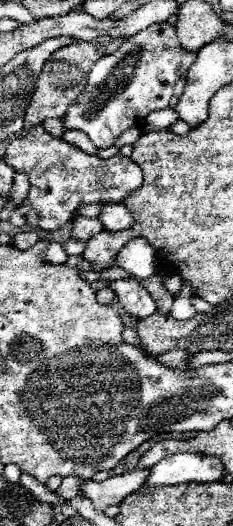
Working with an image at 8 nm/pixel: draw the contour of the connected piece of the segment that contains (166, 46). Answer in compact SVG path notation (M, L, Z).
M170 22L152 24L144 32L138 32L136 36L126 38L116 52L102 56L92 66L90 76L88 76L88 84L86 84L84 92L80 94L80 98L76 100L76 104L72 104L72 108L68 108L68 112L64 116L64 124L66 124L68 130L76 128L76 130L86 132L96 148L110 148L110 146L114 146L116 138L124 130L128 130L132 126L142 128L144 120L146 120L146 116L150 112L168 108L176 82L180 80L180 76L184 76L188 72L188 68L194 62L196 62L196 54L188 52L186 48L182 48L182 44L178 42L174 24L170 24Z

